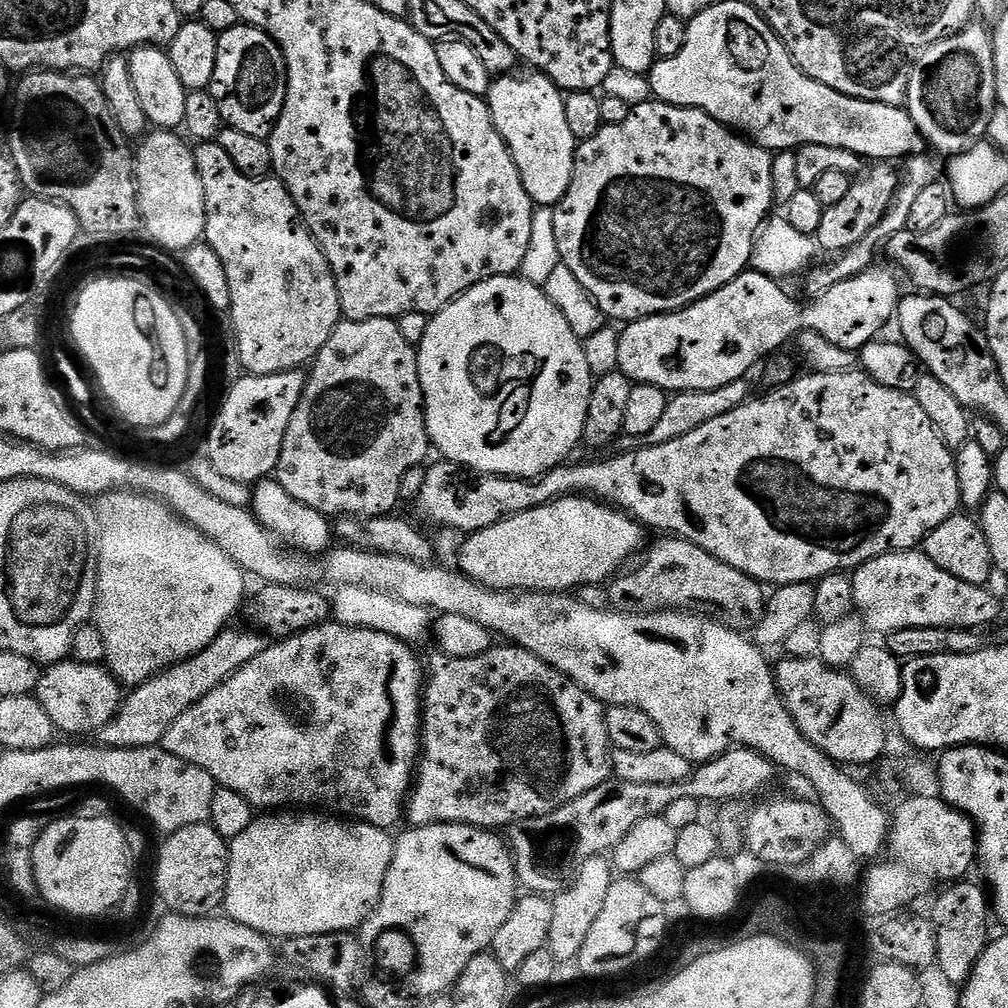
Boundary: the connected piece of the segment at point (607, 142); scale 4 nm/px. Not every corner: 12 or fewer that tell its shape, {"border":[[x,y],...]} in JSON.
{"border":[[697,108],[579,141],[554,231],[609,321],[749,271],[773,153]]}

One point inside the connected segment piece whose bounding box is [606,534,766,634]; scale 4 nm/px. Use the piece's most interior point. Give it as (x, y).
(676, 575)

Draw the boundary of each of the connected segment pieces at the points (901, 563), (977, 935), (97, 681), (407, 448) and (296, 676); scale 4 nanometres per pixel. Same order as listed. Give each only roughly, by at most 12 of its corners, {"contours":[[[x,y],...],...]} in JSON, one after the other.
{"contours":[[[923,550],[887,552],[851,573],[873,633],[984,630],[1000,616],[985,585]],[[956,882],[932,904],[936,963],[963,986],[990,943],[990,896]],[[69,658],[34,695],[72,738],[104,728],[122,703],[107,667]],[[341,319],[274,479],[387,516],[430,453],[417,349]],[[377,628],[269,643],[163,748],[253,809],[392,830],[426,672]]]}

